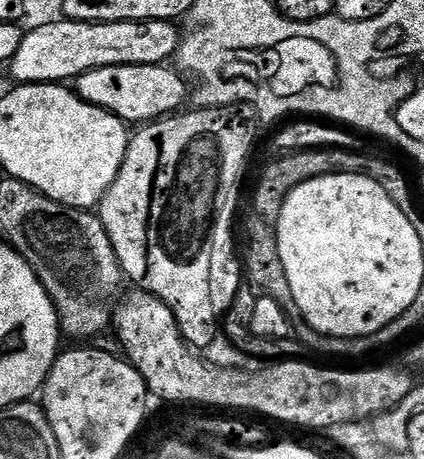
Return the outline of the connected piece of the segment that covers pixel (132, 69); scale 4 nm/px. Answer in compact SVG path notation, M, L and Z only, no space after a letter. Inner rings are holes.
M167 64L98 67L75 78L74 92L83 101L113 113L125 123L151 123L175 114L183 106L180 104L188 93L187 87L184 86L185 78L175 68L168 68Z

